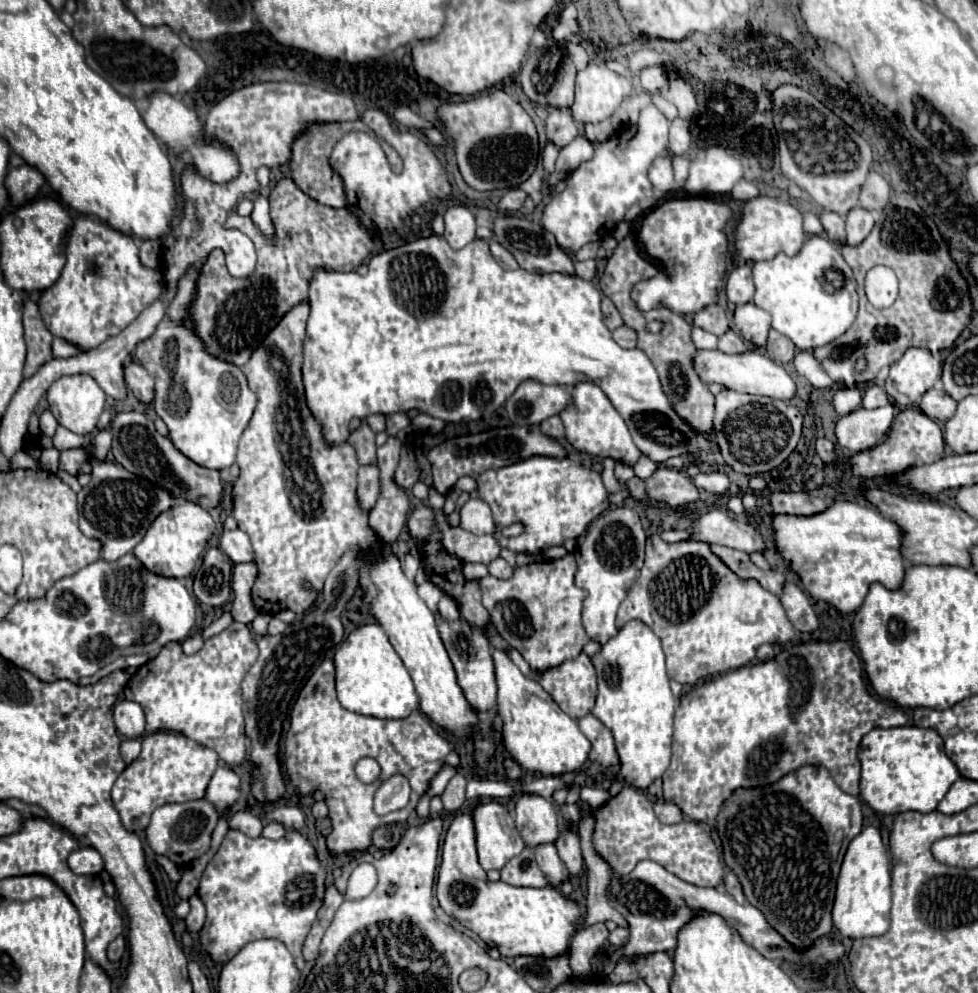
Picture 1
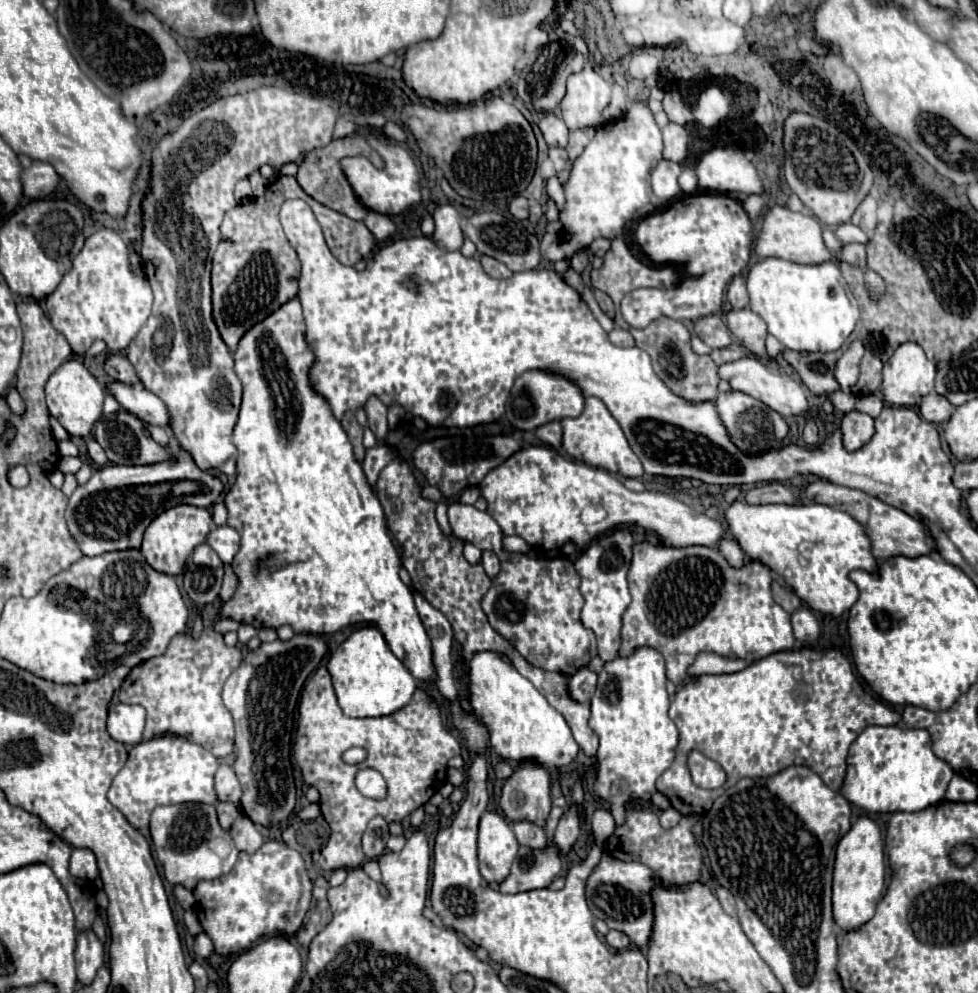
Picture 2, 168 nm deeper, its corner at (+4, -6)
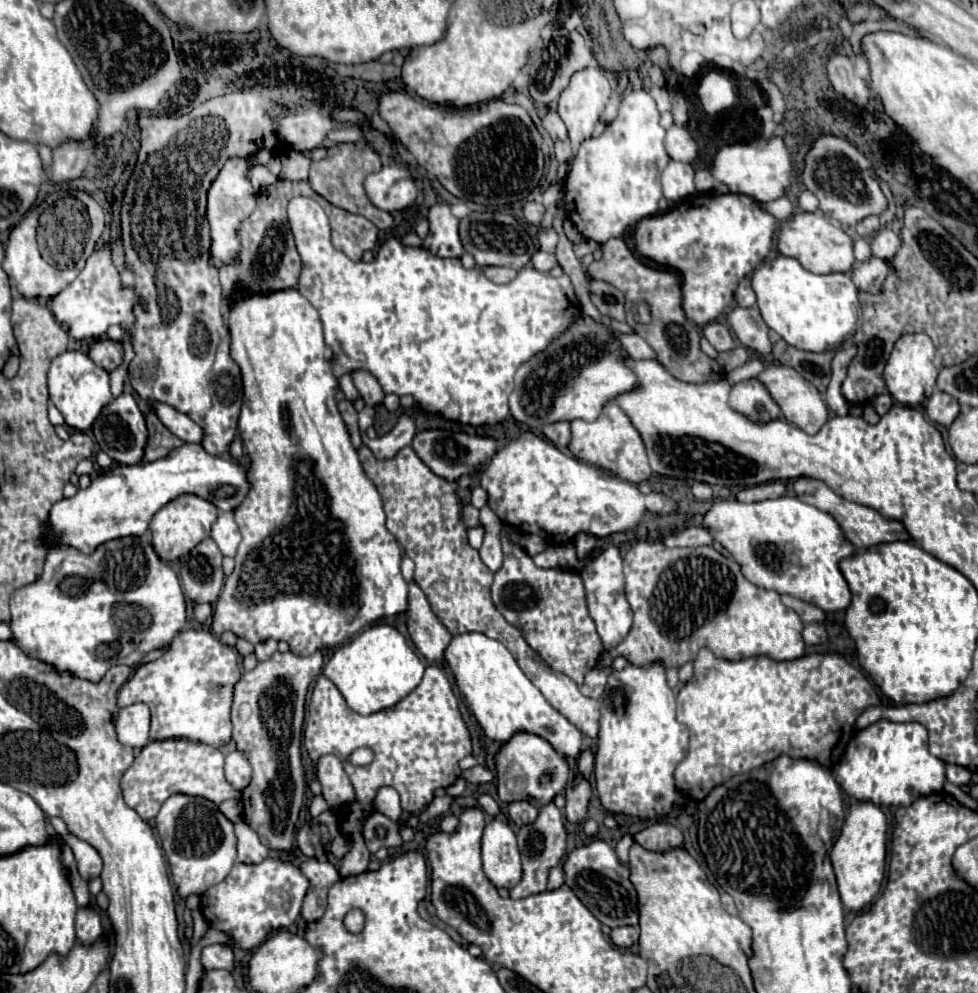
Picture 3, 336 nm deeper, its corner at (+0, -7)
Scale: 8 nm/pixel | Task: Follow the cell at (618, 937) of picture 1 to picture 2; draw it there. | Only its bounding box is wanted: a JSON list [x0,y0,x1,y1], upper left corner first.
[605,930,629,950]

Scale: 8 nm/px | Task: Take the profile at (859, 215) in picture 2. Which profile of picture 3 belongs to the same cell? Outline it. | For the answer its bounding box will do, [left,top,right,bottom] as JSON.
[855,215,879,237]

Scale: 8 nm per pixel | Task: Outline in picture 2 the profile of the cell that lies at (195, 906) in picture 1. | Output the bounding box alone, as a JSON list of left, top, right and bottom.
[193,932,213,958]

